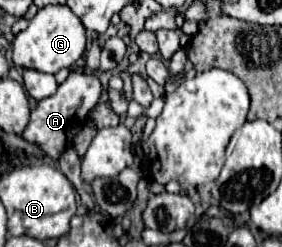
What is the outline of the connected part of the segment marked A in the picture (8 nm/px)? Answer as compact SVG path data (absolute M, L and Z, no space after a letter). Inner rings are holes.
M71 71L67 81L59 85L59 89L57 89L57 93L53 97L47 97L47 99L39 101L31 109L31 119L29 119L29 123L27 123L21 137L27 139L29 143L39 145L47 157L57 161L63 155L63 151L73 145L75 135L85 125L89 113L95 109L101 95L103 95L103 85L101 85L97 75Z

